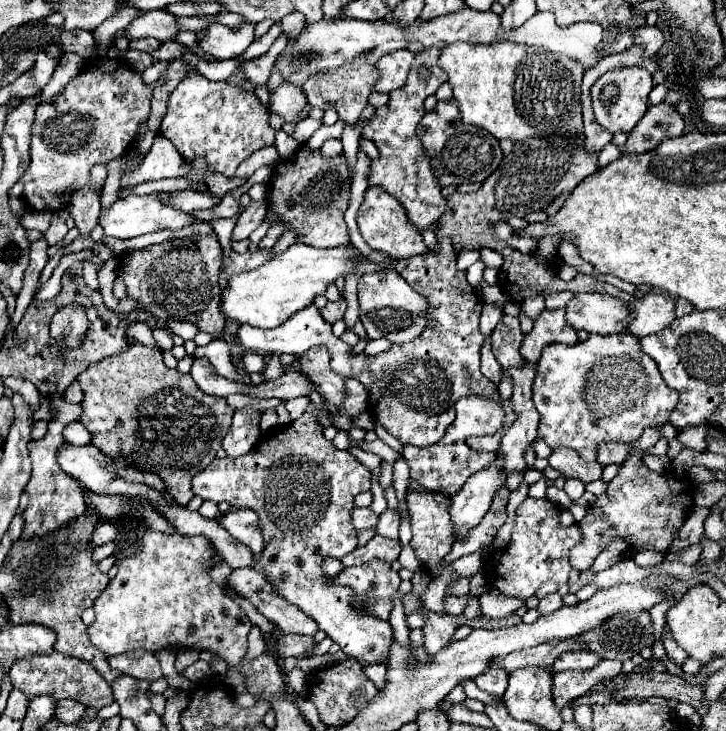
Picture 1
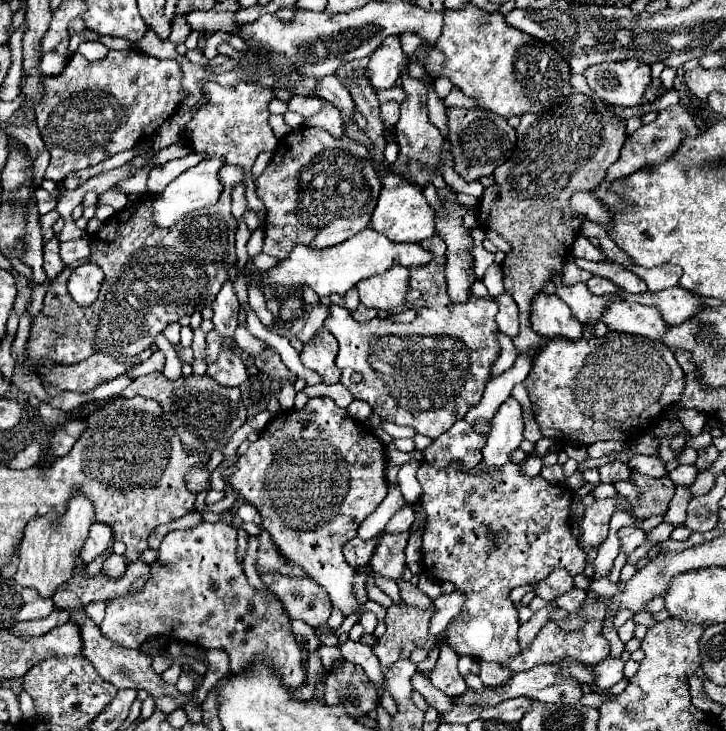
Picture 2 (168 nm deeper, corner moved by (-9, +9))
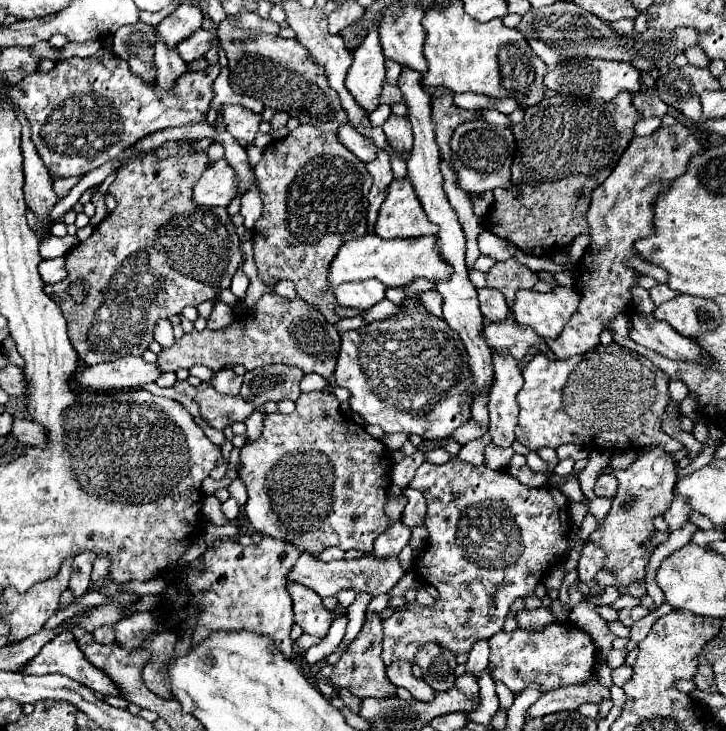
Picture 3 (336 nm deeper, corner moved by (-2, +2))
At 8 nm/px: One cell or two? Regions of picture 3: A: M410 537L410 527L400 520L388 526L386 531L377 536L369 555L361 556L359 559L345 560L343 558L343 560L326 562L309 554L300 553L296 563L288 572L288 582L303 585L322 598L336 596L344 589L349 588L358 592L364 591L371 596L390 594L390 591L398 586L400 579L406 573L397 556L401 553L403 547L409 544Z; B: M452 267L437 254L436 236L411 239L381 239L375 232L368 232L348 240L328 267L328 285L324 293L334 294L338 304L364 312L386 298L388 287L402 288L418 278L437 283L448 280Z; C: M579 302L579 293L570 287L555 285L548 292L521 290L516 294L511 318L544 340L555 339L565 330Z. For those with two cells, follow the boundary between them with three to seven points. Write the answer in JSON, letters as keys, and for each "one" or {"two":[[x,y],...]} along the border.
{"A":{"two":[[369,554],[374,558],[396,556]]},"B":{"two":[[387,287],[377,278],[371,277],[342,282],[333,291],[334,293]]},"C":"one"}

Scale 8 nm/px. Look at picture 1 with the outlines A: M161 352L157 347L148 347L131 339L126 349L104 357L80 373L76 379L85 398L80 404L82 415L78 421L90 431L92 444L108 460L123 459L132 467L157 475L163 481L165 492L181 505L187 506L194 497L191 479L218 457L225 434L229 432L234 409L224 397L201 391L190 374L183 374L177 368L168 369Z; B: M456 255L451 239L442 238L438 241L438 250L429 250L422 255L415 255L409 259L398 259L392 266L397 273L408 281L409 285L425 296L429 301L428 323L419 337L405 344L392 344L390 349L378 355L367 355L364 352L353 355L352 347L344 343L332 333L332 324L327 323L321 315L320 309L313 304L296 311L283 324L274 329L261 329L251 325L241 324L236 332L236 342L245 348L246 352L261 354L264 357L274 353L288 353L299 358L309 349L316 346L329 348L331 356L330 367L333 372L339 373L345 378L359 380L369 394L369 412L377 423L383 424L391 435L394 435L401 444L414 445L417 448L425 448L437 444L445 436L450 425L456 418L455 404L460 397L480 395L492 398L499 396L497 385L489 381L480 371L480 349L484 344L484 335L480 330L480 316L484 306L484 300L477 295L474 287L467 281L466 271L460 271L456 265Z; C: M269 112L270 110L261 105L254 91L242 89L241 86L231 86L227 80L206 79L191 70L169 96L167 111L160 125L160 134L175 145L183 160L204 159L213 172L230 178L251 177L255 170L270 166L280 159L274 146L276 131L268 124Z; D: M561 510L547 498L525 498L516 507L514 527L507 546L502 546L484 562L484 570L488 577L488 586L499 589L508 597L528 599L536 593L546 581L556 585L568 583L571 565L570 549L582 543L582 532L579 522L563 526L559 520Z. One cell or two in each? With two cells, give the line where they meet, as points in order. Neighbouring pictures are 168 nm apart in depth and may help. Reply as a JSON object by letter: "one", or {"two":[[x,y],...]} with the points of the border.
{"A":"one","B":"one","C":{"two":[[273,145],[265,144],[249,154],[238,165],[234,176]]},"D":"one"}

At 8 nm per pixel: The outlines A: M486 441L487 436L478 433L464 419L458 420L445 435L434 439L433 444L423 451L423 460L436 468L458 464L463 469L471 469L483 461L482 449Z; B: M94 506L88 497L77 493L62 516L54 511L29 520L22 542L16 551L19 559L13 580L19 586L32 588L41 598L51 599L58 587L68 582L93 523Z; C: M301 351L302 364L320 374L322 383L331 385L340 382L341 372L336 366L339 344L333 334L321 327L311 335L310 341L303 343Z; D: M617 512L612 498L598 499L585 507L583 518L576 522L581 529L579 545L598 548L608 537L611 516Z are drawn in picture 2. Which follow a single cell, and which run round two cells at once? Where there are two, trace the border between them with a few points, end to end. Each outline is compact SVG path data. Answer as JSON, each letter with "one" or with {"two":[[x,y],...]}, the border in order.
{"A":"one","B":"one","C":"one","D":"one"}

